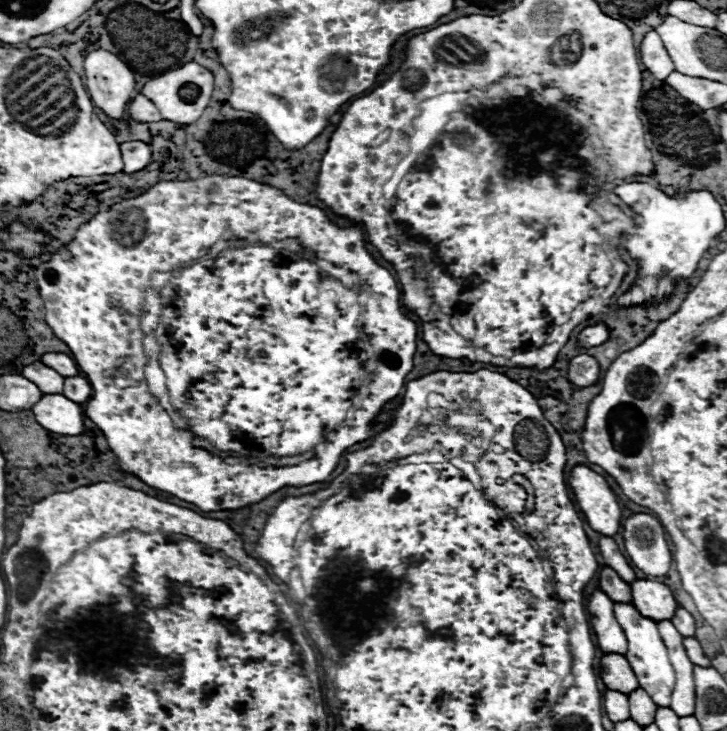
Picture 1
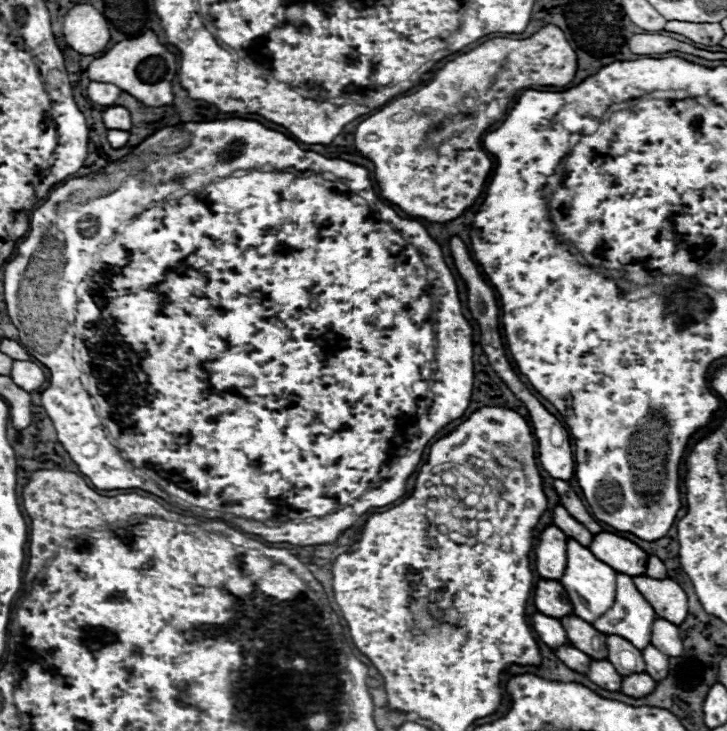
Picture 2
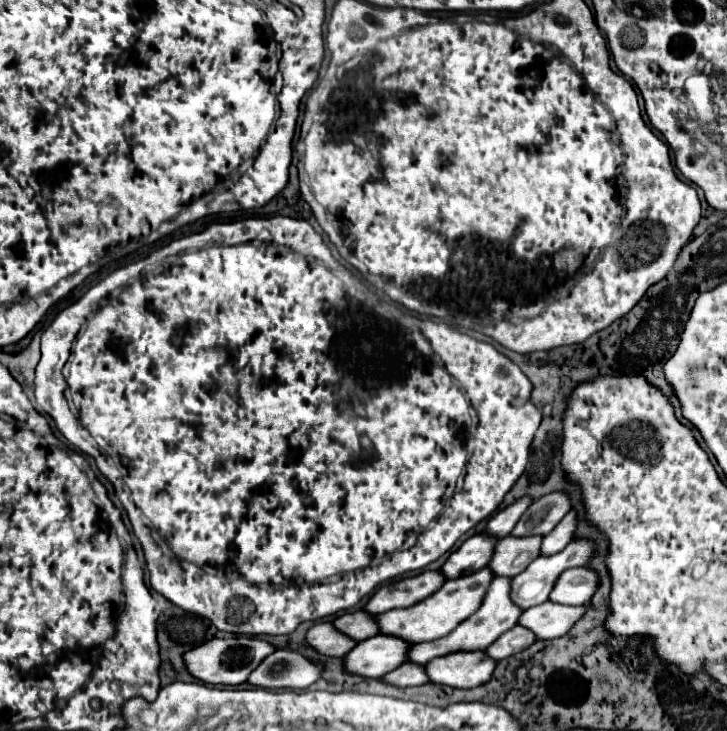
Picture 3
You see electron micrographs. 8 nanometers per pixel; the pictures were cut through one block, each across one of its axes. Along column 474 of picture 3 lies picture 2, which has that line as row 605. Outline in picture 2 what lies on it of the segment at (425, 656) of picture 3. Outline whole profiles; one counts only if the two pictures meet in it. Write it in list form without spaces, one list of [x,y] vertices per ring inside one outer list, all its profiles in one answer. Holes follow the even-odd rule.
[[[616,574],[616,602],[600,618],[596,630],[602,634],[620,634],[628,638],[638,650],[650,644],[650,628],[656,614],[644,596],[636,590],[628,574]]]

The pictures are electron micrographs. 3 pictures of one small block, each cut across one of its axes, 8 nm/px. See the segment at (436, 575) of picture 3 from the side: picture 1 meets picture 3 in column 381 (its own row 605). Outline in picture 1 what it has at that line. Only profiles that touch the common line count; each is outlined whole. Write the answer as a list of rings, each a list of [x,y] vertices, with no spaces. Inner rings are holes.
[[[596,590],[588,600],[588,612],[590,612],[590,624],[596,634],[598,648],[604,654],[626,656],[628,642],[624,638],[624,630],[620,630],[620,624],[616,622],[614,602],[602,590]]]

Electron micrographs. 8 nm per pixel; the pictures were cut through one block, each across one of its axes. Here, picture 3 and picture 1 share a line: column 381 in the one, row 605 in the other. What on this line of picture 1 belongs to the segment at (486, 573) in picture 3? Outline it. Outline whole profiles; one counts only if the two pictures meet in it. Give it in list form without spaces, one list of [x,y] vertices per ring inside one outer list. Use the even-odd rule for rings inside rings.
[[[616,602],[614,614],[616,614],[616,620],[620,622],[626,638],[628,638],[626,658],[628,658],[628,662],[630,662],[630,666],[638,678],[640,688],[648,692],[648,696],[656,702],[656,706],[670,706],[670,696],[672,696],[672,690],[676,684],[676,674],[674,674],[674,668],[668,660],[668,650],[666,650],[666,646],[658,634],[656,622],[642,616],[632,604]]]

